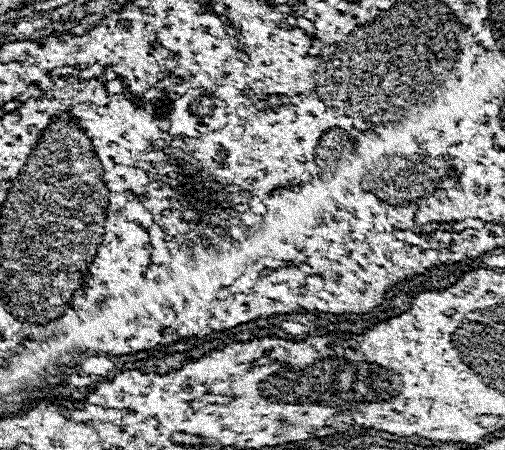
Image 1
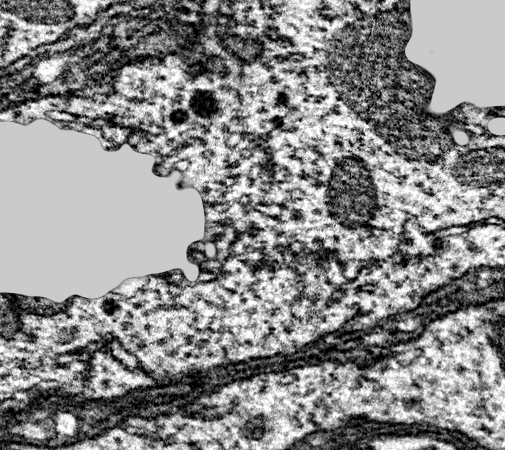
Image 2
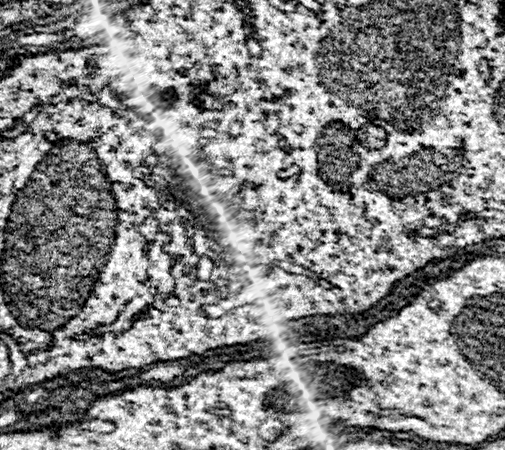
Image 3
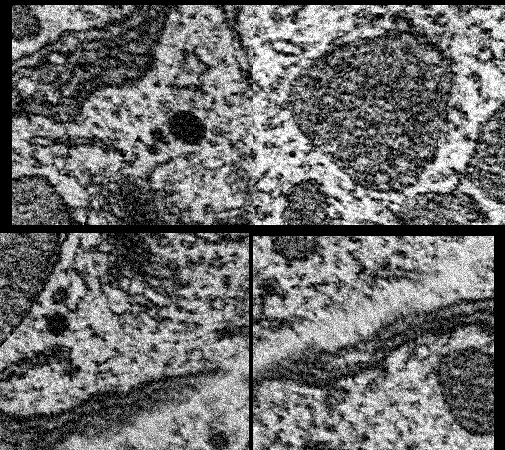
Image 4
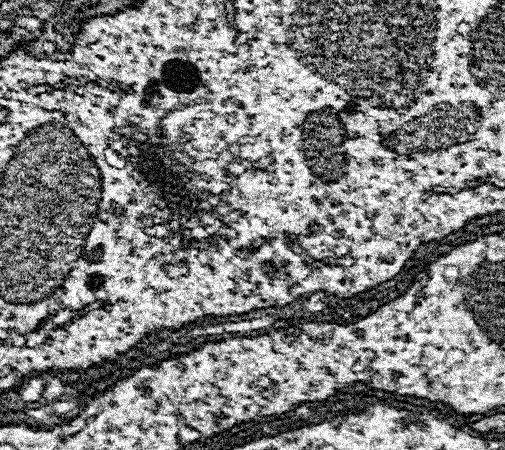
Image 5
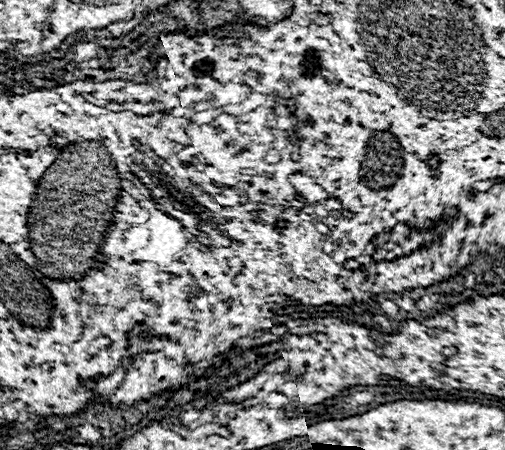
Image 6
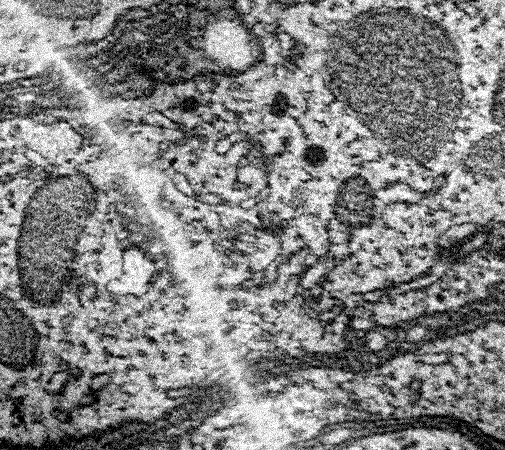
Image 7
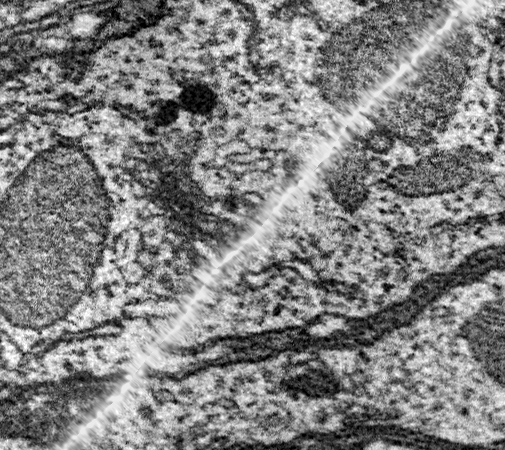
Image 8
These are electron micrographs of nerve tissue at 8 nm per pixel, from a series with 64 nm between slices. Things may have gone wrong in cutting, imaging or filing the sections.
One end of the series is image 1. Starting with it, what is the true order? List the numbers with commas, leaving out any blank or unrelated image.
1, 3, 8, 5, 4, 2, 6, 7

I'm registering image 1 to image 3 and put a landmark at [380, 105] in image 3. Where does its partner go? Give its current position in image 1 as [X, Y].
[376, 117]

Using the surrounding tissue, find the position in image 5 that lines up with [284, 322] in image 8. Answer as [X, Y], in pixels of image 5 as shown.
[271, 297]

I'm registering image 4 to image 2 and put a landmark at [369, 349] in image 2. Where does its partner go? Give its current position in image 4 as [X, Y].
[332, 378]

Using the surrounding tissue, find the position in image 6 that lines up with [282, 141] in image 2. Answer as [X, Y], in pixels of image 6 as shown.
[312, 105]

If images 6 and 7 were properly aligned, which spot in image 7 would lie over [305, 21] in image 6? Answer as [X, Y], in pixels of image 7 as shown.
[274, 61]

